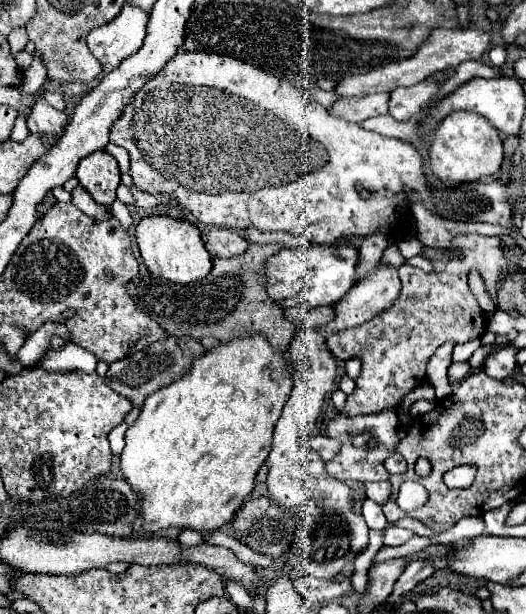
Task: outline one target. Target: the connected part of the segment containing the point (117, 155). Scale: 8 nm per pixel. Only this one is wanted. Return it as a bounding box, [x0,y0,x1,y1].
[105,144,129,172]

